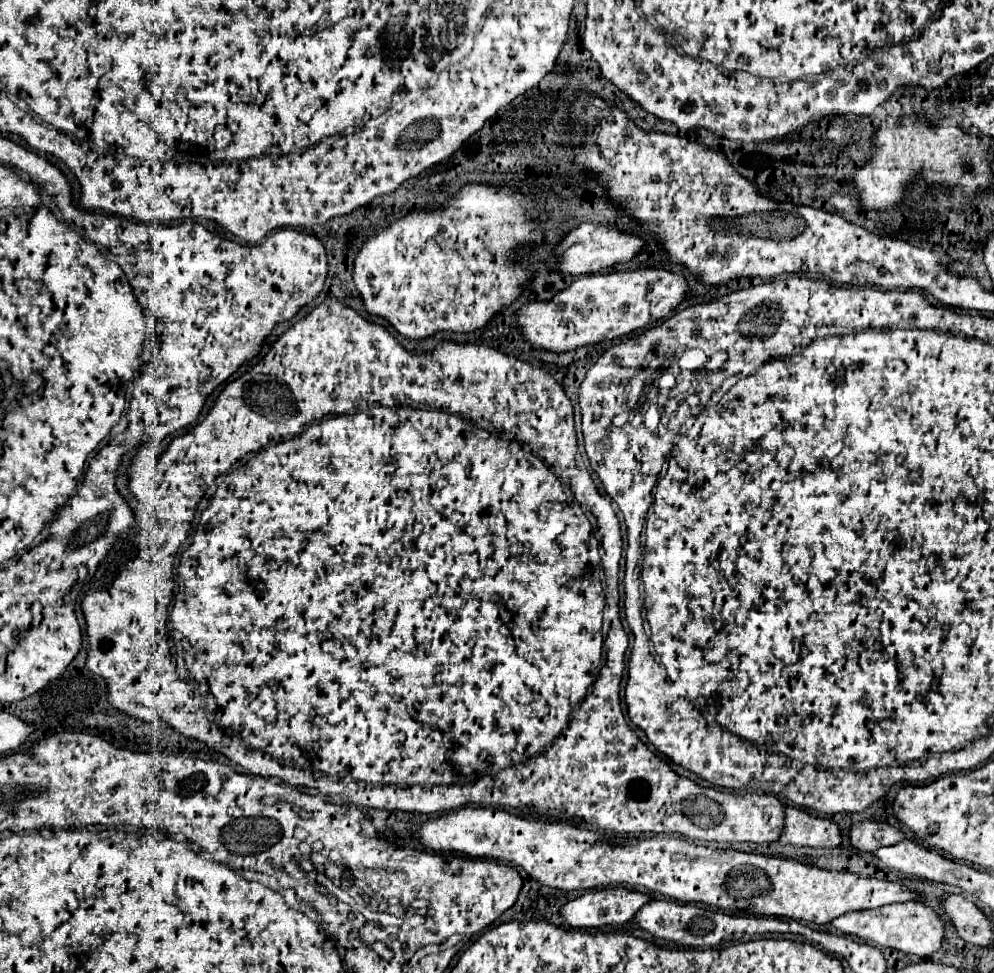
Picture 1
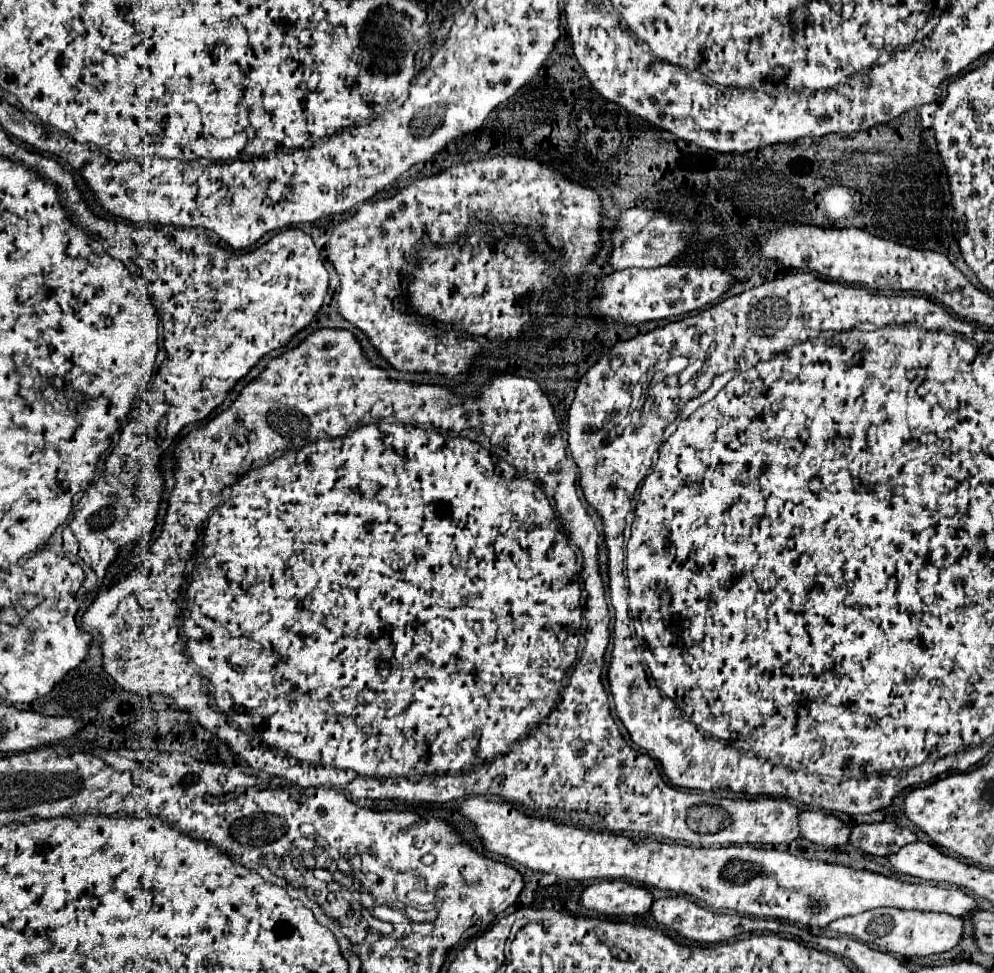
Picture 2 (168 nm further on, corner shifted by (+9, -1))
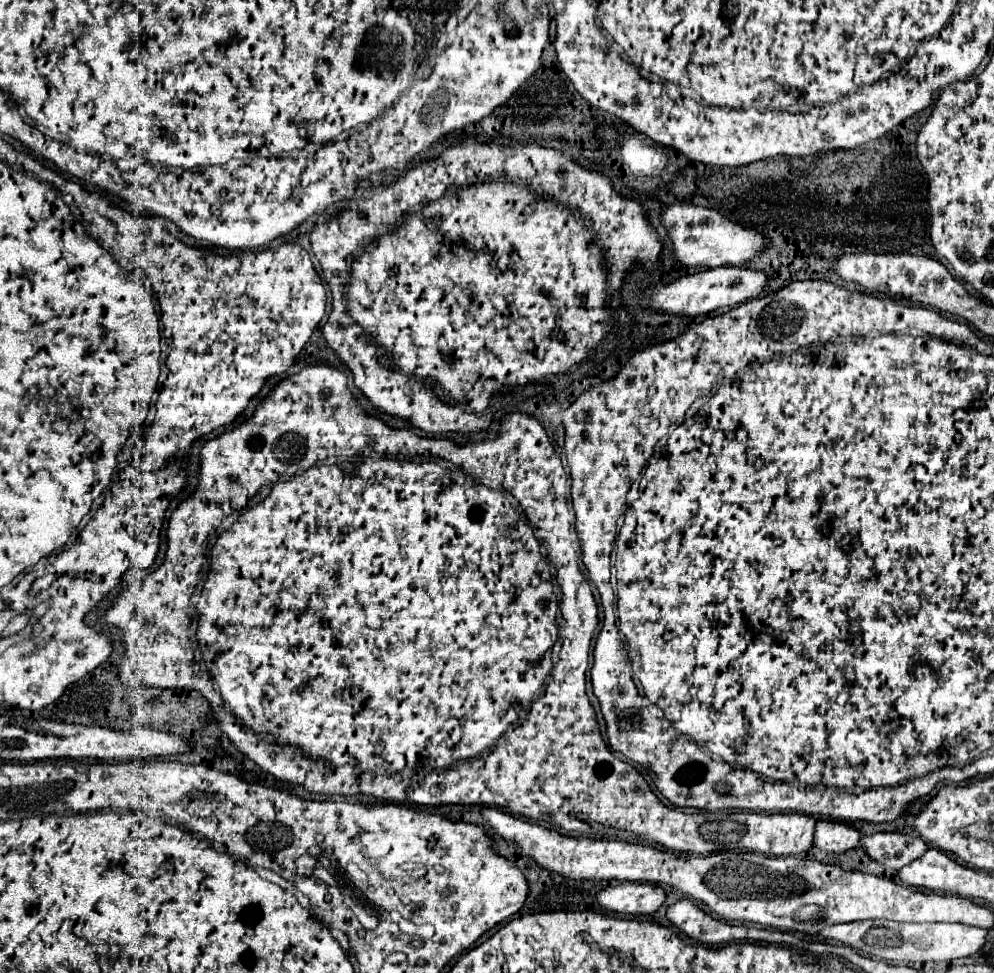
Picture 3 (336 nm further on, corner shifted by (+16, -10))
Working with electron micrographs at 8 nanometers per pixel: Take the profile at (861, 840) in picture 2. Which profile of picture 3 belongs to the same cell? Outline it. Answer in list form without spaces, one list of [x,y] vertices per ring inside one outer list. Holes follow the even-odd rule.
[[[878,832],[862,836],[860,846],[872,860],[894,870],[908,866],[908,862],[914,862],[930,848],[922,838],[898,832]]]

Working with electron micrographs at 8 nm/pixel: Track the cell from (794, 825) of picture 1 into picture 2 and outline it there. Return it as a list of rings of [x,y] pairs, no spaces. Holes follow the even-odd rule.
[[[804,810],[799,813],[799,837],[825,847],[839,847],[849,841],[851,827],[841,819],[823,811]]]

